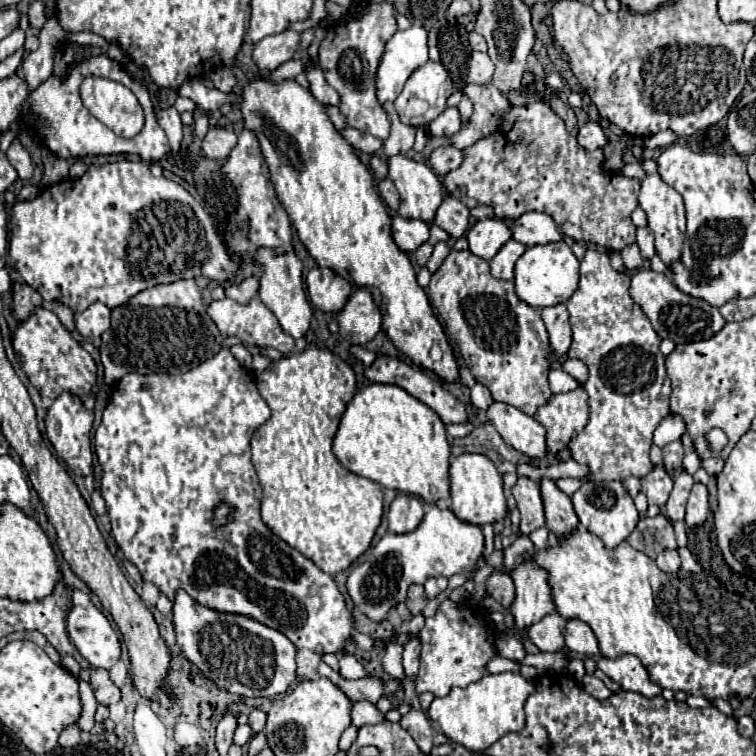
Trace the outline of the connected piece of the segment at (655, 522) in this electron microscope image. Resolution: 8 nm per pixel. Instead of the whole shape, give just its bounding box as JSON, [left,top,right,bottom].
[626,514,676,558]

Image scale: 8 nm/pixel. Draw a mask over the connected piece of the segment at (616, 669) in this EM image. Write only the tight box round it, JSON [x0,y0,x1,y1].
[598,656,662,696]

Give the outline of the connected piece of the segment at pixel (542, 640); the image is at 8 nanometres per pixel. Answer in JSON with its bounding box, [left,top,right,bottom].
[526,611,566,652]

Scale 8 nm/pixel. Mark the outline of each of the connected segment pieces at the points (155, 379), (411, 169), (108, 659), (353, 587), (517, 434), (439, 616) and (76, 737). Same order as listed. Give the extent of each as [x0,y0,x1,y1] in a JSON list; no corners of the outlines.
[[94,348,354,654],[388,154,442,222],[66,606,120,668],[346,506,484,622],[486,400,546,458],[416,600,496,696],[58,724,80,746]]

